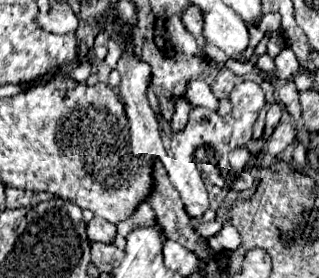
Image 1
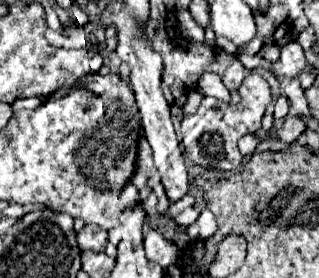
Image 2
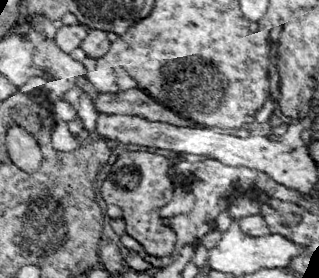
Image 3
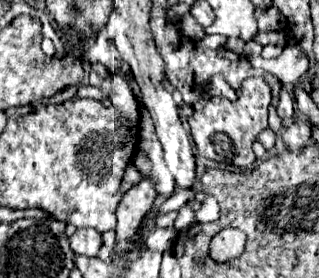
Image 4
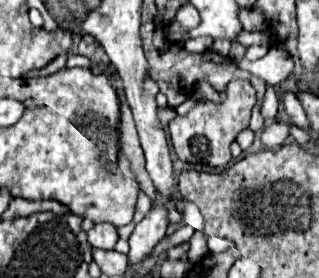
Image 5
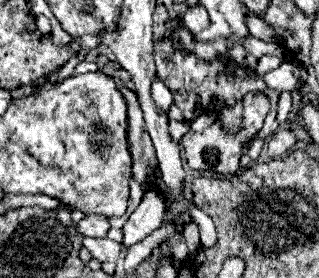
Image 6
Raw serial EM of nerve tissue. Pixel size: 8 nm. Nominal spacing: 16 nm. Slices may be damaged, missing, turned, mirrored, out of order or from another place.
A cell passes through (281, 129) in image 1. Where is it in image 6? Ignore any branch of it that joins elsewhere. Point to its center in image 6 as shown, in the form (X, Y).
(280, 143)

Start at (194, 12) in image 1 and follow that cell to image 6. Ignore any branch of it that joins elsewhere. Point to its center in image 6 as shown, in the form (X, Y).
(196, 19)

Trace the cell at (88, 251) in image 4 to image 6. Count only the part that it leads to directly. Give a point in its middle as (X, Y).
(95, 226)

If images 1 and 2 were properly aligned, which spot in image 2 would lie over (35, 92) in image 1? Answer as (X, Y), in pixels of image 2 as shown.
(56, 104)

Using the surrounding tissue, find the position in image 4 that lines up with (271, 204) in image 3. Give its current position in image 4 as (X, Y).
(174, 3)

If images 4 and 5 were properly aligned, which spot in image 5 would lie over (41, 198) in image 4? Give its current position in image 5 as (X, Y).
(56, 189)

